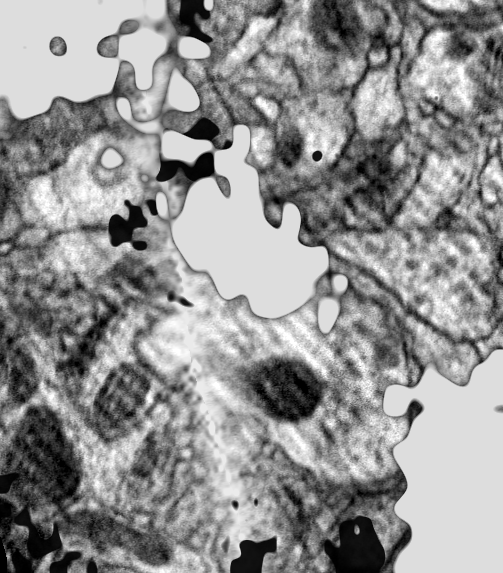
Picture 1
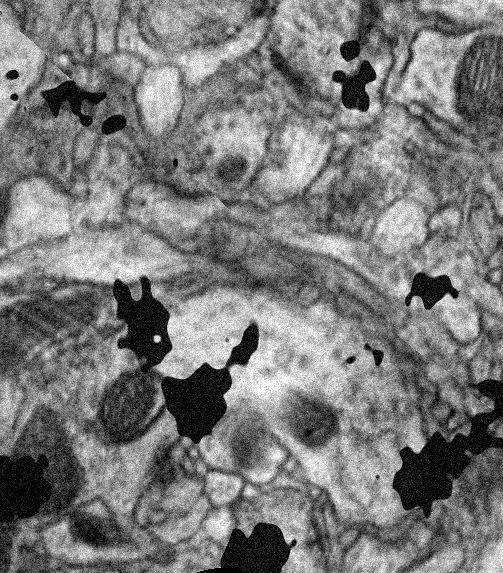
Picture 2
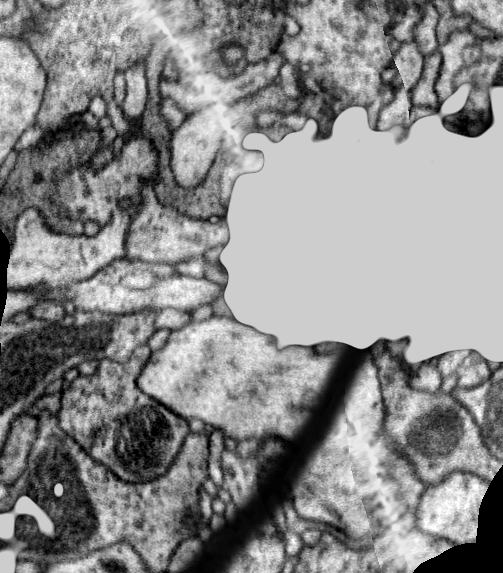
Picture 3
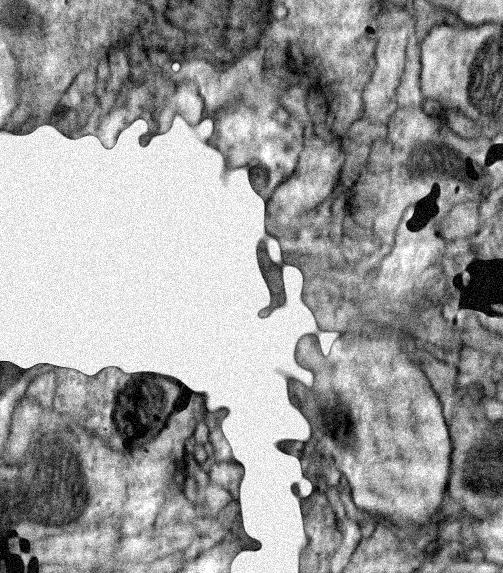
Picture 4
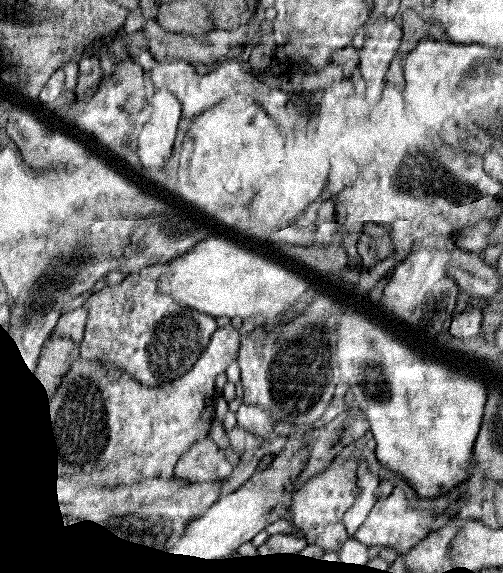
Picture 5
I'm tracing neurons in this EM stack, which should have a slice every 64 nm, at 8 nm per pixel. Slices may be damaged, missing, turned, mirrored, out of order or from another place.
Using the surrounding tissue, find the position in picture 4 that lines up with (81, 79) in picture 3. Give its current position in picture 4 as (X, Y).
(64, 57)

